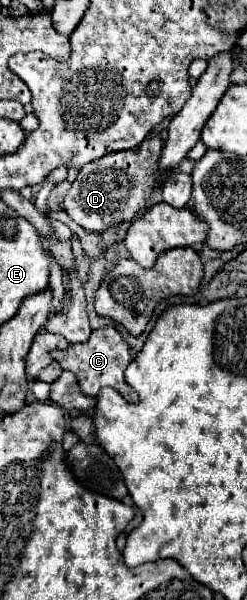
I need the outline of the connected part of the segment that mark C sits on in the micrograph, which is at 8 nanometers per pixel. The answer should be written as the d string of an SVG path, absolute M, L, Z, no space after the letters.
M106 325L106 327L102 327L102 329L96 329L96 331L92 331L92 335L90 335L88 341L70 345L70 347L64 349L64 351L54 349L54 351L52 351L52 357L60 363L62 369L72 371L72 373L78 377L78 383L80 383L80 389L82 389L84 395L96 397L102 387L112 387L112 389L116 389L126 401L138 401L138 393L136 393L134 389L130 389L128 383L124 381L124 371L126 371L126 367L130 365L132 357L130 357L130 347L128 347L128 343L126 343L124 337L116 331L116 327Z

